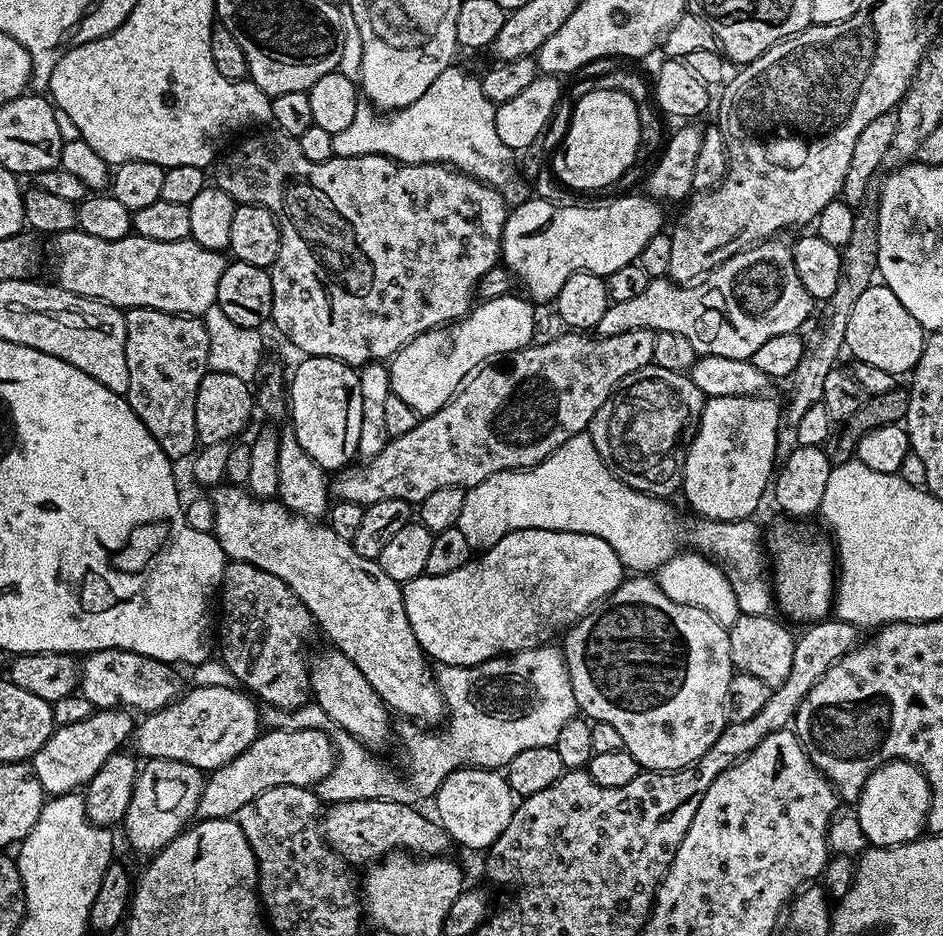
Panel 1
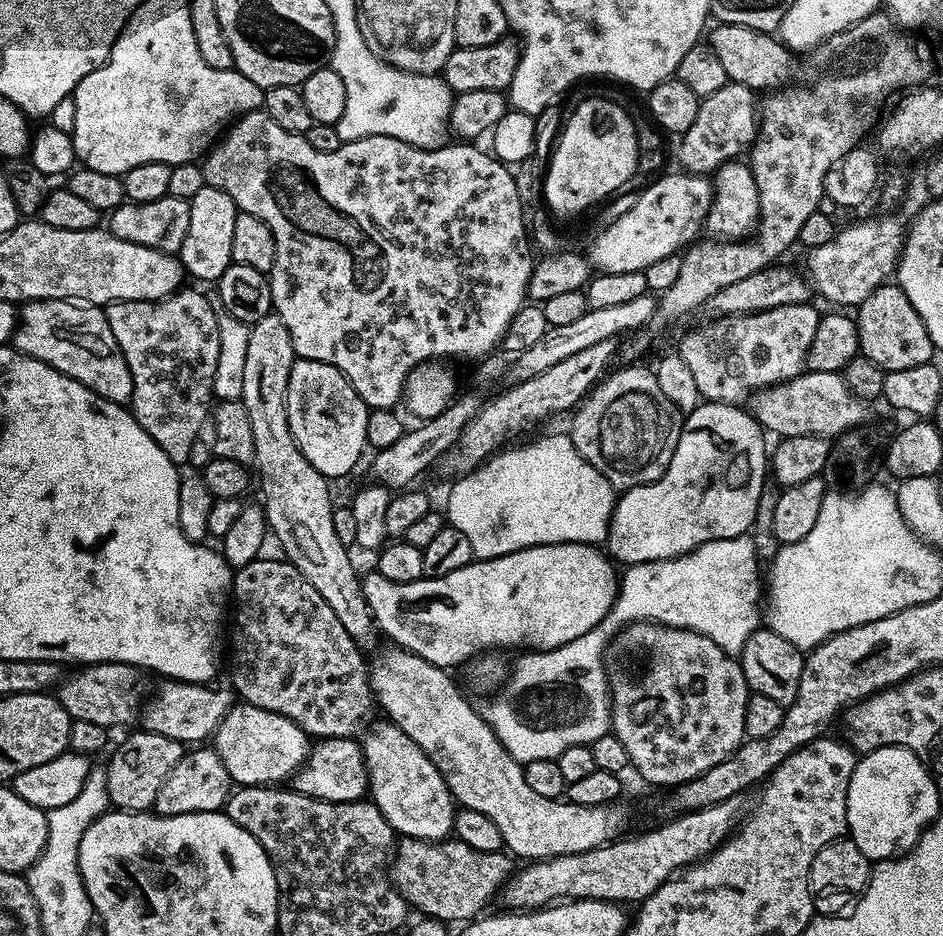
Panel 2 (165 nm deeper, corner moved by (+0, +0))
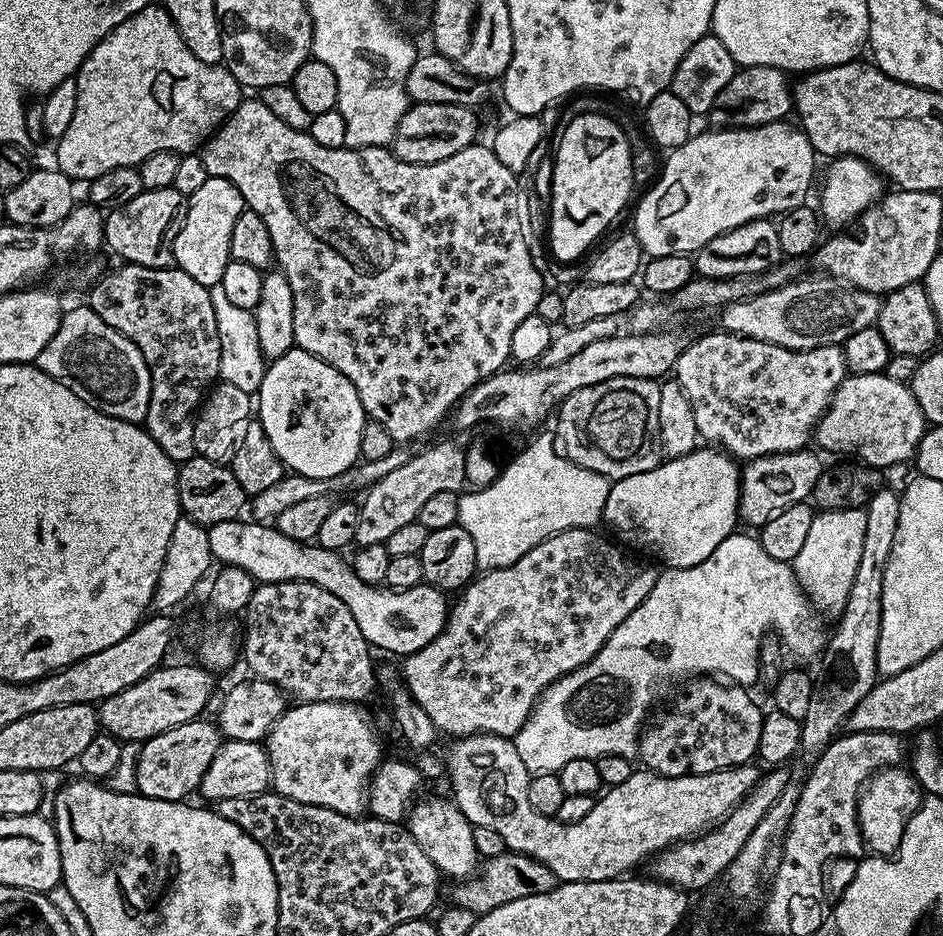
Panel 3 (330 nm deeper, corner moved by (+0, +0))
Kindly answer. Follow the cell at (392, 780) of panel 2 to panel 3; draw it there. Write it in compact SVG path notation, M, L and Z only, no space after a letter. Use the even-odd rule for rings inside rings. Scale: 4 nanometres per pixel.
M432 796L429 800L417 799L406 817L406 827L414 842L422 846L422 854L426 854L426 858L430 858L445 877L453 876L453 881L459 882L477 871L474 826L451 799L443 800L440 796Z

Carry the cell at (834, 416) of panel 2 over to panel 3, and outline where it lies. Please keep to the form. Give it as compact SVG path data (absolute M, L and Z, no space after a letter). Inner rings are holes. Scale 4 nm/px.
M883 372L874 374L848 374L832 395L832 401L824 415L816 423L814 444L817 449L825 448L828 452L853 452L870 468L887 470L895 464L904 464L913 459L918 450L918 442L924 437L926 421L918 402L914 398L911 387L902 382L894 382L894 378Z

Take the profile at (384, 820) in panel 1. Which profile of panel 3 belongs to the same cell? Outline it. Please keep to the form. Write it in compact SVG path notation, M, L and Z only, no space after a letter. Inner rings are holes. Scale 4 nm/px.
M505 850L500 856L485 859L482 867L471 878L459 881L450 900L453 904L466 906L466 910L483 914L498 906L506 906L506 902L515 902L518 898L530 898L534 894L550 894L550 890L554 890L557 883L554 870L550 870L550 866L526 854Z

